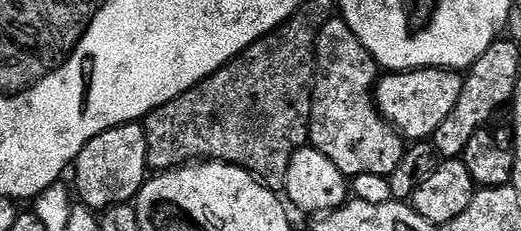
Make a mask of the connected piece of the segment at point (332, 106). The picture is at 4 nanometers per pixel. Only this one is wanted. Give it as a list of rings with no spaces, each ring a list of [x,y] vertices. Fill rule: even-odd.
[[[332,17],[330,22],[321,27],[315,41],[313,93],[309,98],[309,142],[351,180],[362,174],[391,174],[393,168],[401,164],[405,149],[404,139],[383,121],[375,104],[369,101],[373,90],[371,70],[373,71],[371,59],[363,53],[359,43],[352,39],[351,31],[347,29],[342,18]]]

